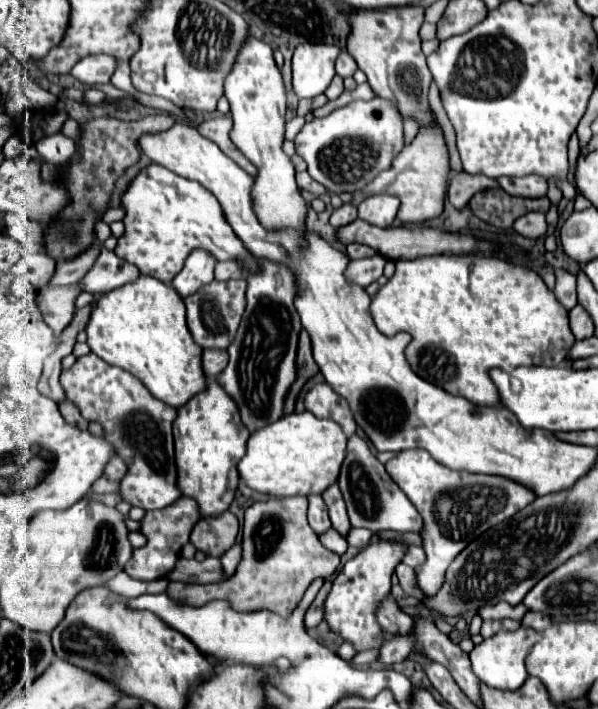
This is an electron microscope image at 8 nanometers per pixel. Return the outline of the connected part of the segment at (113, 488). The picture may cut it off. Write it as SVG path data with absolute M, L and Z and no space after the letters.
M101 476L101 478L93 484L93 492L97 492L97 494L107 494L107 492L117 492L117 490L119 490L119 482L107 480L105 476Z

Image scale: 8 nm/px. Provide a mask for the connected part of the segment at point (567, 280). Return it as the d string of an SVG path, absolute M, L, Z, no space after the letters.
M557 270L557 284L555 284L555 296L557 300L567 308L571 310L575 304L577 304L577 280L573 274L569 272L563 272L563 270Z

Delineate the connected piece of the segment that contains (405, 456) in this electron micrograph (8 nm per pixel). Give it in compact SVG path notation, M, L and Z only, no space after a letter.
M423 448L397 452L397 456L391 458L385 464L385 468L387 468L389 476L399 484L399 488L405 490L407 498L415 504L417 512L423 518L423 530L419 534L421 534L423 550L425 550L427 558L421 566L415 568L415 582L417 582L417 588L423 590L425 594L435 594L435 590L439 590L439 582L443 580L443 574L445 574L449 562L471 540L475 540L479 534L483 534L491 526L511 518L513 514L517 514L519 510L523 510L527 504L531 504L535 500L535 498L531 498L531 494L527 494L527 490L523 490L523 486L515 486L515 482L507 482L507 478L495 478L495 476L487 476L487 474L471 474L465 470L451 470L451 468L435 462L435 458L431 458L431 454Z

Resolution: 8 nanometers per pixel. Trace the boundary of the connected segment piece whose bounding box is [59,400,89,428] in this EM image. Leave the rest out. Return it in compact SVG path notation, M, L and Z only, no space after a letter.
M63 400L63 402L59 402L59 410L61 410L63 418L65 418L69 424L75 424L75 426L79 426L79 428L87 428L89 422L81 416L79 408L77 408L71 400Z

